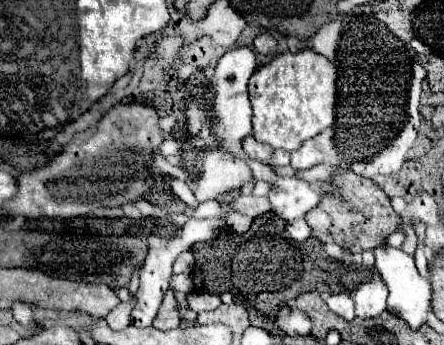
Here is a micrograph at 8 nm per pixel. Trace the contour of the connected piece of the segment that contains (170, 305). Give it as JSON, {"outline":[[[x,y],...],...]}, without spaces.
{"outline":[[[169,289],[163,295],[163,303],[159,307],[159,313],[155,317],[155,327],[167,327],[167,325],[179,325],[181,315],[179,315],[179,305],[175,299],[175,293]]]}

